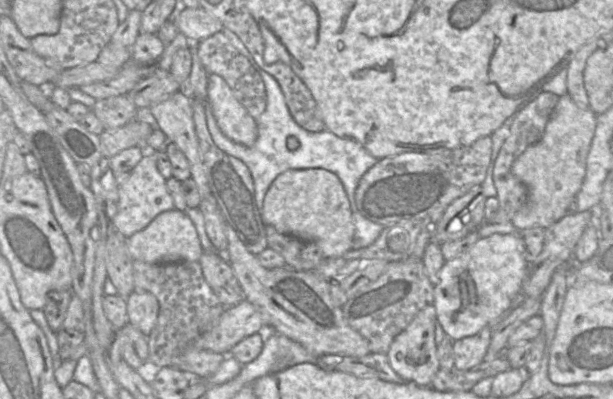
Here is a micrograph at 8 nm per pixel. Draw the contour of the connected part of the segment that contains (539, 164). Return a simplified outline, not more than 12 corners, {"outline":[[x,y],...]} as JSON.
{"outline":[[559,96],[512,165],[528,190],[510,221],[548,228],[583,184],[597,115]]}

